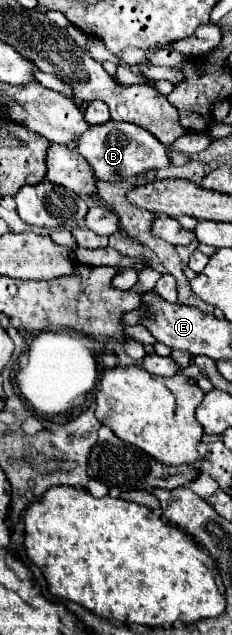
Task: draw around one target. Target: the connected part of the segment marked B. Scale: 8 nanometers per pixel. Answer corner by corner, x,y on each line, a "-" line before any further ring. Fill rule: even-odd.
107,121
103,125
89,125
87,131
71,143
71,147
81,153
81,157
93,169
93,177
101,181
121,181
125,177
133,177
149,169
163,169
169,165
165,145
159,143
149,131
133,123

